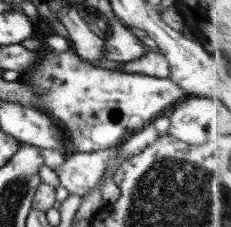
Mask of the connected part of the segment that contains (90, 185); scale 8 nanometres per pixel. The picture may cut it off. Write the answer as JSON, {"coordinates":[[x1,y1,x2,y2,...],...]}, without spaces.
{"coordinates":[[118,147,89,153,66,154,65,161,54,168,61,186,66,188,69,194,80,198,88,196,98,187,107,164]]}

